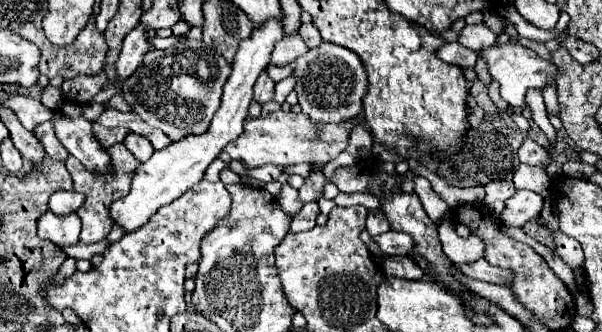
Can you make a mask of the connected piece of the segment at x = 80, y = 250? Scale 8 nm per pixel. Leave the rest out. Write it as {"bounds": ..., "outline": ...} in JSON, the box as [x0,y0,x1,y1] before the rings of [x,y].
{"bounds":[64,240,108,260],"outline":[[[102,240],[98,244],[82,244],[82,242],[78,242],[76,246],[64,246],[64,252],[66,252],[66,256],[76,258],[76,260],[80,260],[80,258],[90,260],[94,254],[102,254],[106,248],[108,248],[106,240]]]}

